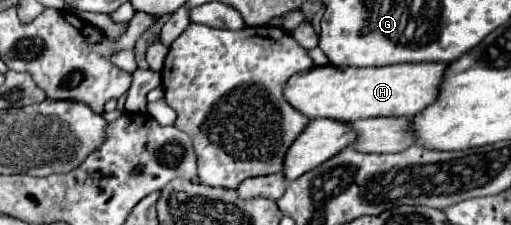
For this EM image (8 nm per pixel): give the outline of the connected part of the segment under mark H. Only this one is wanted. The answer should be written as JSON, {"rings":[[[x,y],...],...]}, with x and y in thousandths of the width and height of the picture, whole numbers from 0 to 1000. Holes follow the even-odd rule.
{"rings":[[[779,280],[755,298],[614,298],[611,316],[579,324],[556,422],[571,476],[583,476],[587,502],[599,502],[607,529],[642,520],[658,538],[701,538],[744,511],[775,511],[775,520],[810,520],[830,493],[830,476],[853,449],[853,413],[861,404],[869,307],[877,280]],[[783,476],[822,476],[822,484],[783,484]]]}

